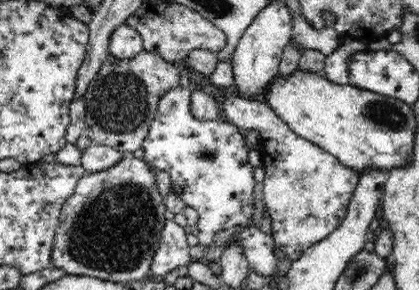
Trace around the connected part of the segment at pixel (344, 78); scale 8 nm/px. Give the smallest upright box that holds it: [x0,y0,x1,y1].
[324,38,371,84]

